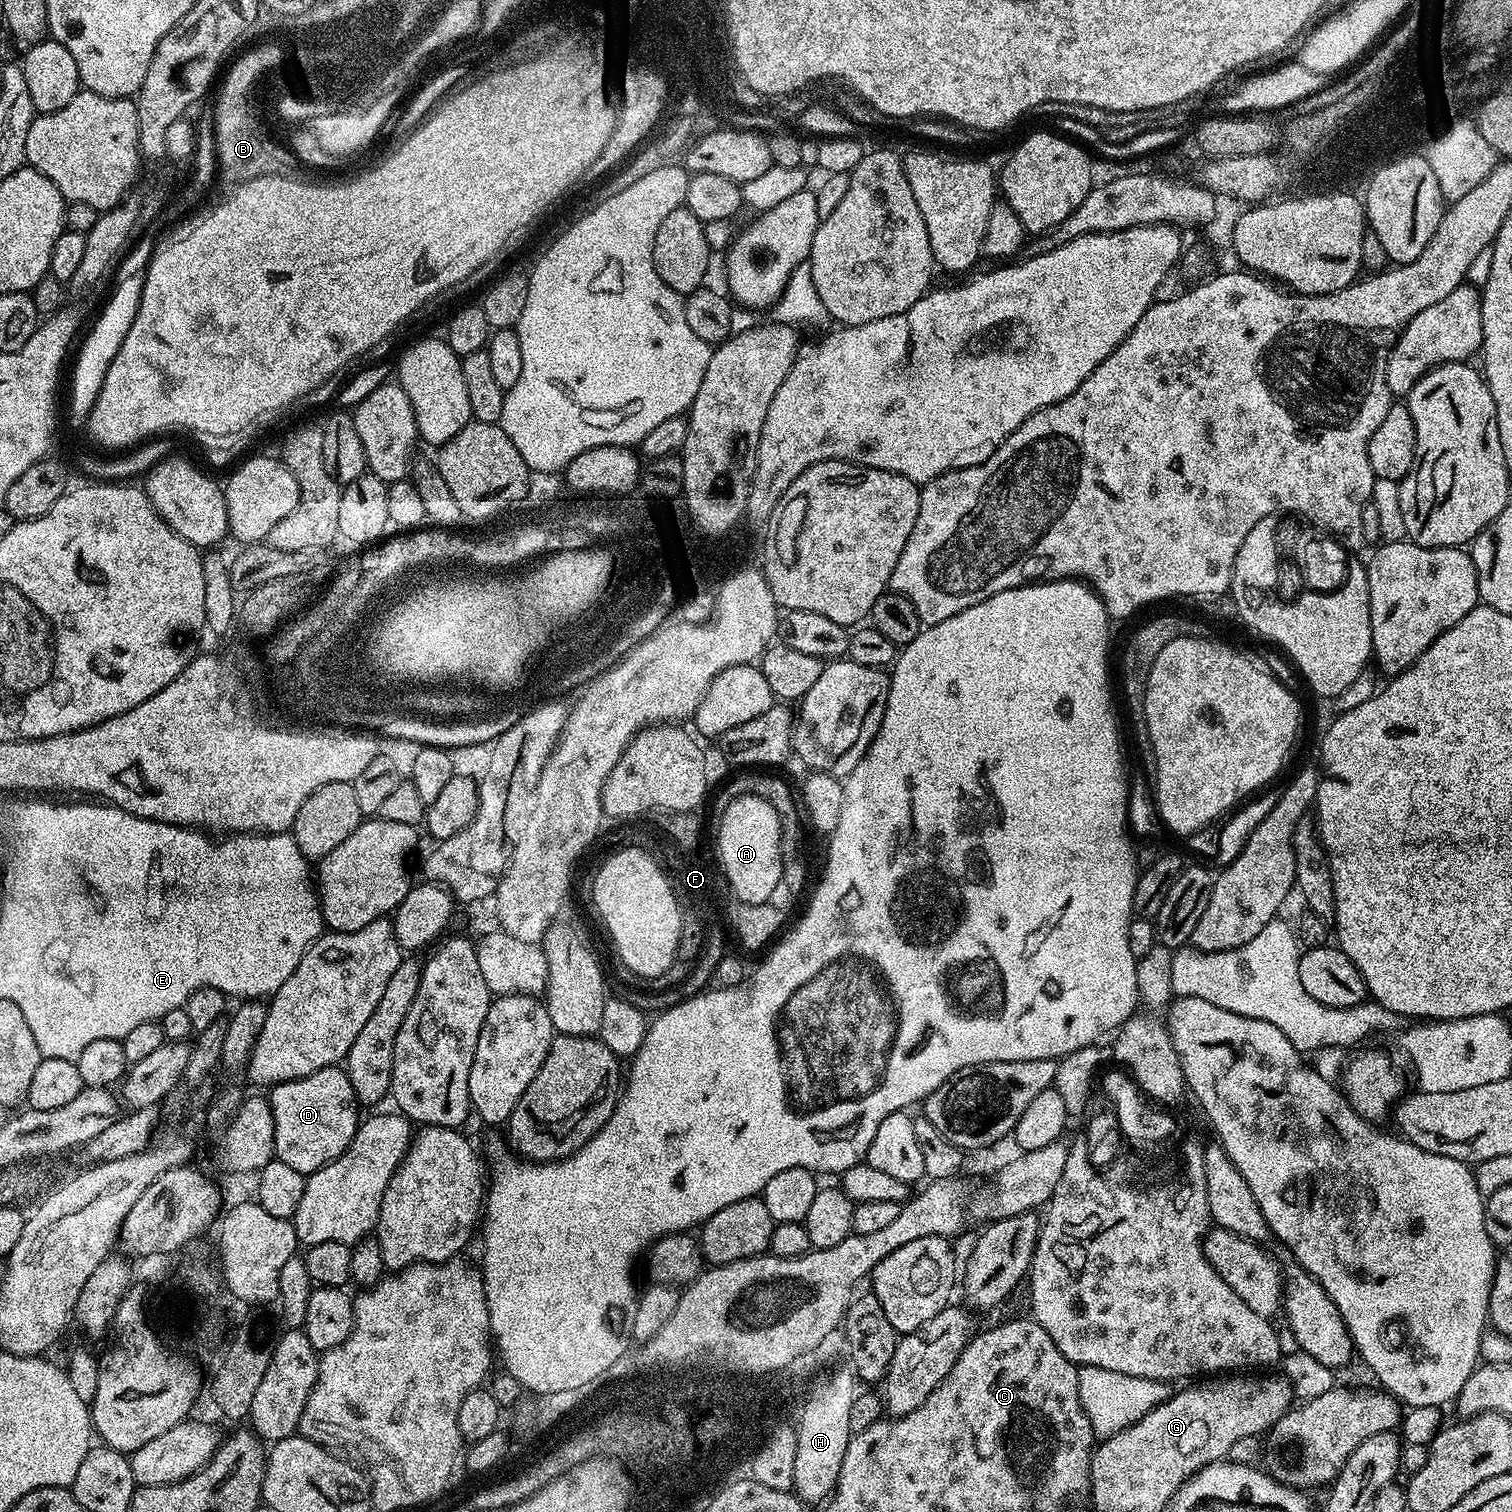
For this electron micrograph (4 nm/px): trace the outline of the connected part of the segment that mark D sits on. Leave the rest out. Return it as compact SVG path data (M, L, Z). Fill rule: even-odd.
M343 1067L323 1068L297 1080L284 1080L271 1085L270 1092L267 1101L274 1118L275 1159L299 1172L311 1174L341 1156L362 1123L354 1088Z

